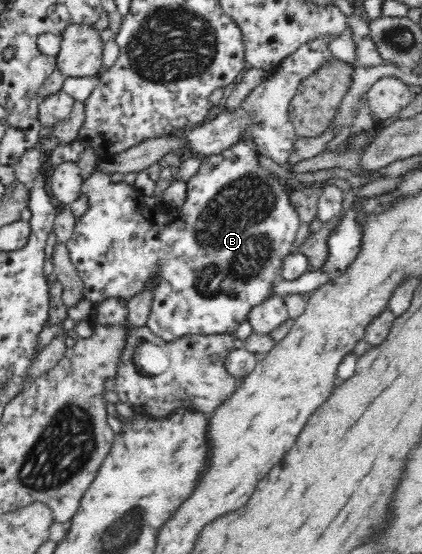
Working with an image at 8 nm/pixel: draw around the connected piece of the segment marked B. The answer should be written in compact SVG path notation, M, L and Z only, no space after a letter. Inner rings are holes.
M242 134L238 138L238 142L234 142L232 146L229 146L220 154L200 159L198 171L187 183L187 197L180 209L167 208L166 204L164 204L154 206L153 209L145 211L142 209L142 202L140 200L142 196L138 193L135 186L124 182L112 183L110 175L106 175L102 171L93 172L84 181L84 184L88 187L88 210L75 220L74 236L65 243L69 250L71 261L76 266L78 276L82 279L85 298L94 304L102 302L104 298L110 298L110 296L119 296L120 298L126 298L126 301L128 301L134 294L142 292L144 284L157 274L157 283L153 288L154 298L151 311L145 324L152 331L152 334L160 336L165 341L176 341L186 334L225 336L228 330L236 328L246 316L249 316L250 310L255 305L264 302L266 298L272 295L270 294L271 290L274 289L272 282L278 279L277 275L280 272L282 258L285 258L286 254L293 252L296 233L301 224L298 213L290 205L288 192L284 191L283 182L275 179L269 171L260 165L259 157L259 152L251 138Z

